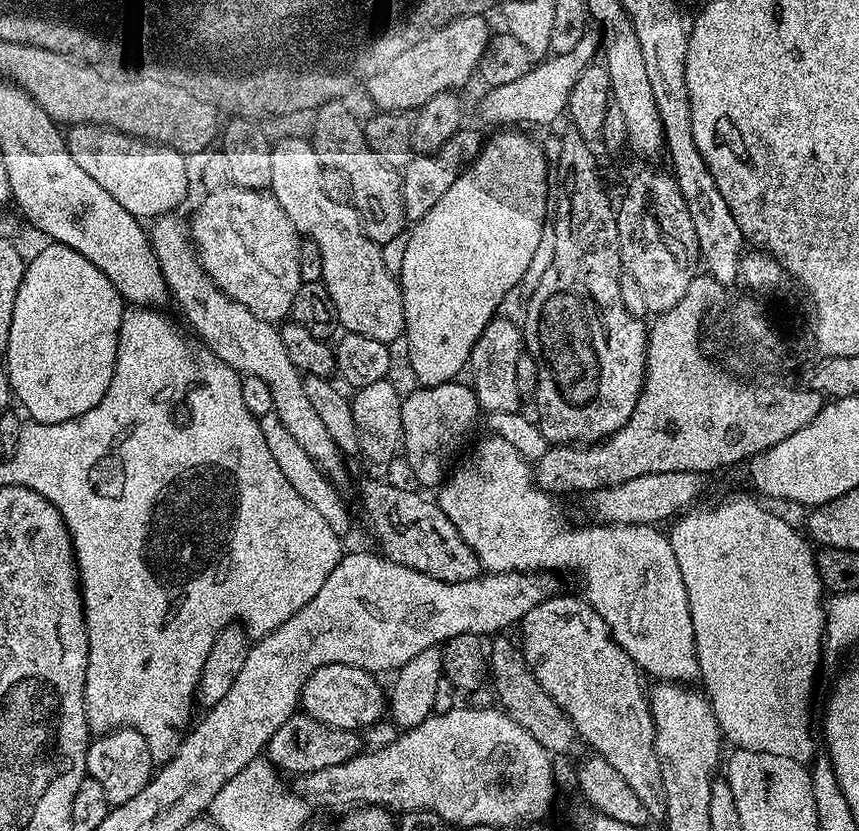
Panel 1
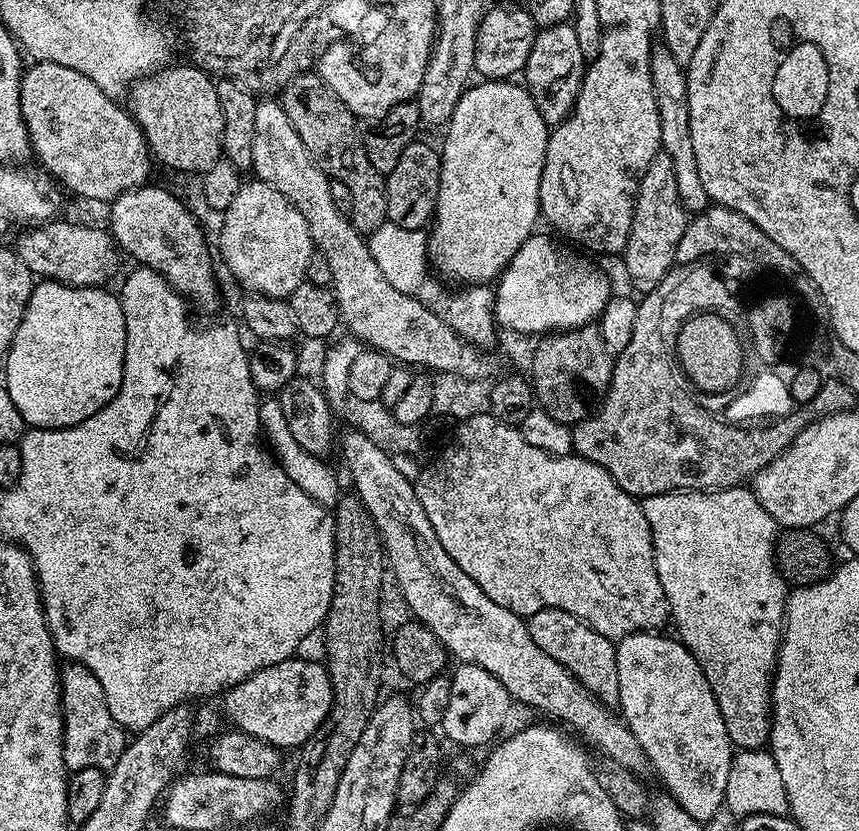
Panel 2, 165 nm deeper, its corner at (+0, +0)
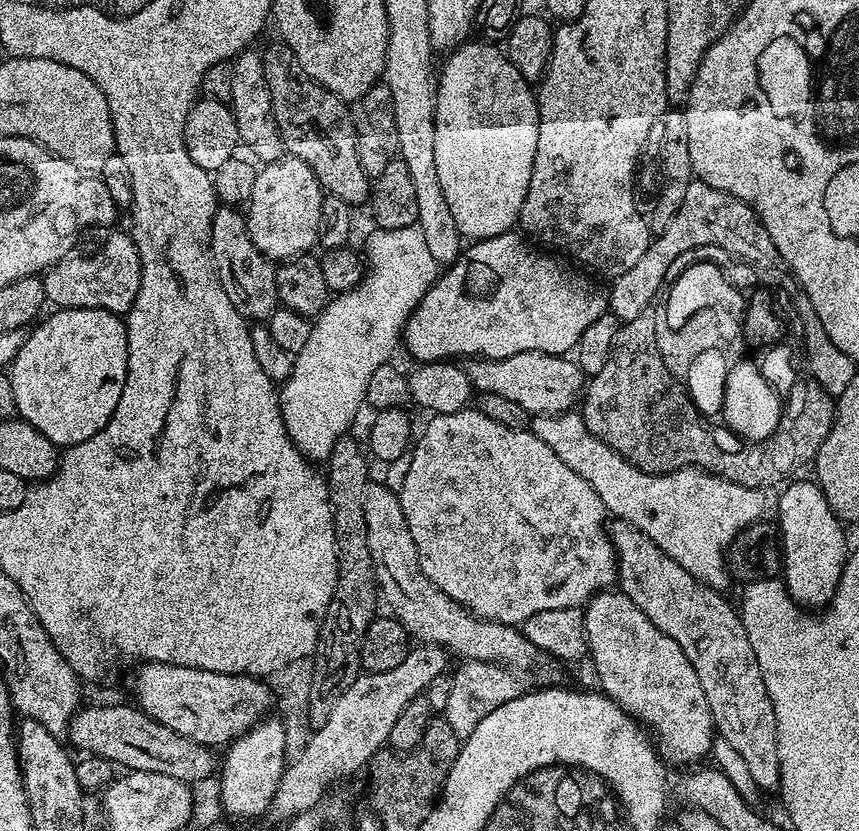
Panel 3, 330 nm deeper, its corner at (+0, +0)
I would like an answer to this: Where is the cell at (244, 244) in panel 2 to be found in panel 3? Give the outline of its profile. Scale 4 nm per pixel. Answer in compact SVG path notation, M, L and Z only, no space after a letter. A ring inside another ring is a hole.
M285 155L273 164L264 164L256 173L253 193L246 201L248 233L254 246L273 262L311 253L318 244L325 195L314 170L297 156Z

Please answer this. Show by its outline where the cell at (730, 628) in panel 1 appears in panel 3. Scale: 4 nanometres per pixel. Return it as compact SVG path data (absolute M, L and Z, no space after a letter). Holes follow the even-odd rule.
M579 411L560 412L556 416L532 416L530 430L574 474L582 474L590 486L606 498L609 517L624 520L634 526L658 546L686 574L694 574L704 584L724 590L730 581L726 553L732 540L745 528L757 523L764 512L765 493L758 488L738 486L734 482L701 472L699 468L683 468L655 476L635 468L629 460L622 458L606 442L594 438L586 430L583 415Z

